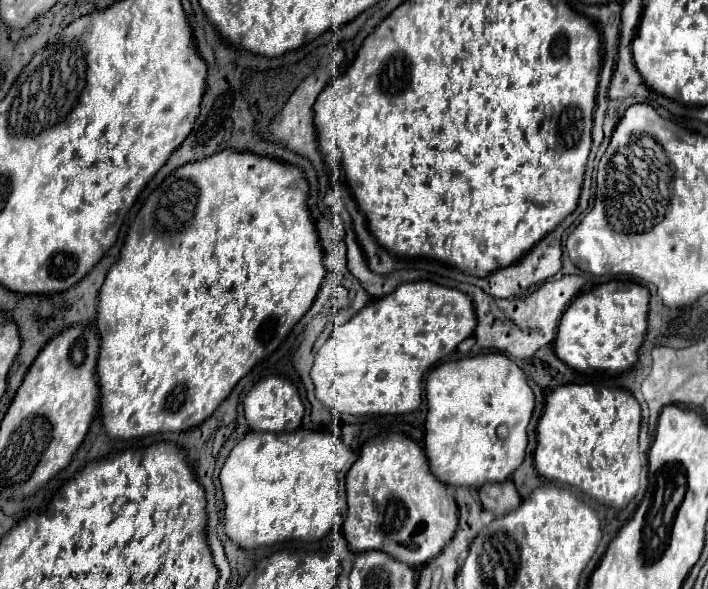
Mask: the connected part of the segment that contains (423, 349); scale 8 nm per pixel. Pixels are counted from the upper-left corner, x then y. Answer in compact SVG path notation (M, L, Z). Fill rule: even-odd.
M428 280L406 282L392 294L372 300L348 322L340 324L328 342L318 350L310 378L316 386L316 398L338 412L353 416L406 414L414 412L422 402L422 378L444 356L472 336L476 328L476 312L472 298L456 288L446 288Z

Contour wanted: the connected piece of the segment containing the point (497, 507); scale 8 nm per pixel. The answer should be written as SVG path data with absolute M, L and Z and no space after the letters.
M504 480L504 482L496 482L496 484L484 484L478 490L478 494L480 494L480 502L482 502L484 510L492 512L496 518L516 510L516 506L520 506L520 502L522 502L512 480Z

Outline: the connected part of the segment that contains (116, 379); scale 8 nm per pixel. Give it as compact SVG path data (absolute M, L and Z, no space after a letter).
M224 150L204 160L180 166L148 196L146 204L140 208L134 224L130 226L128 238L120 252L120 260L108 270L98 296L96 322L100 332L100 354L96 374L100 384L102 424L110 438L130 440L158 432L184 432L194 426L200 426L214 414L220 402L228 398L238 380L284 342L294 324L310 310L326 276L318 232L310 220L306 198L308 188L300 170L266 156L236 150Z

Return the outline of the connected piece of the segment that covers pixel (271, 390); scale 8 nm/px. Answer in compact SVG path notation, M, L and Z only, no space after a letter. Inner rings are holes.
M268 376L254 384L254 388L244 398L244 414L248 420L248 426L252 430L264 430L264 432L290 432L296 430L304 416L304 404L300 400L300 394L296 386L290 380L284 380L280 376Z

